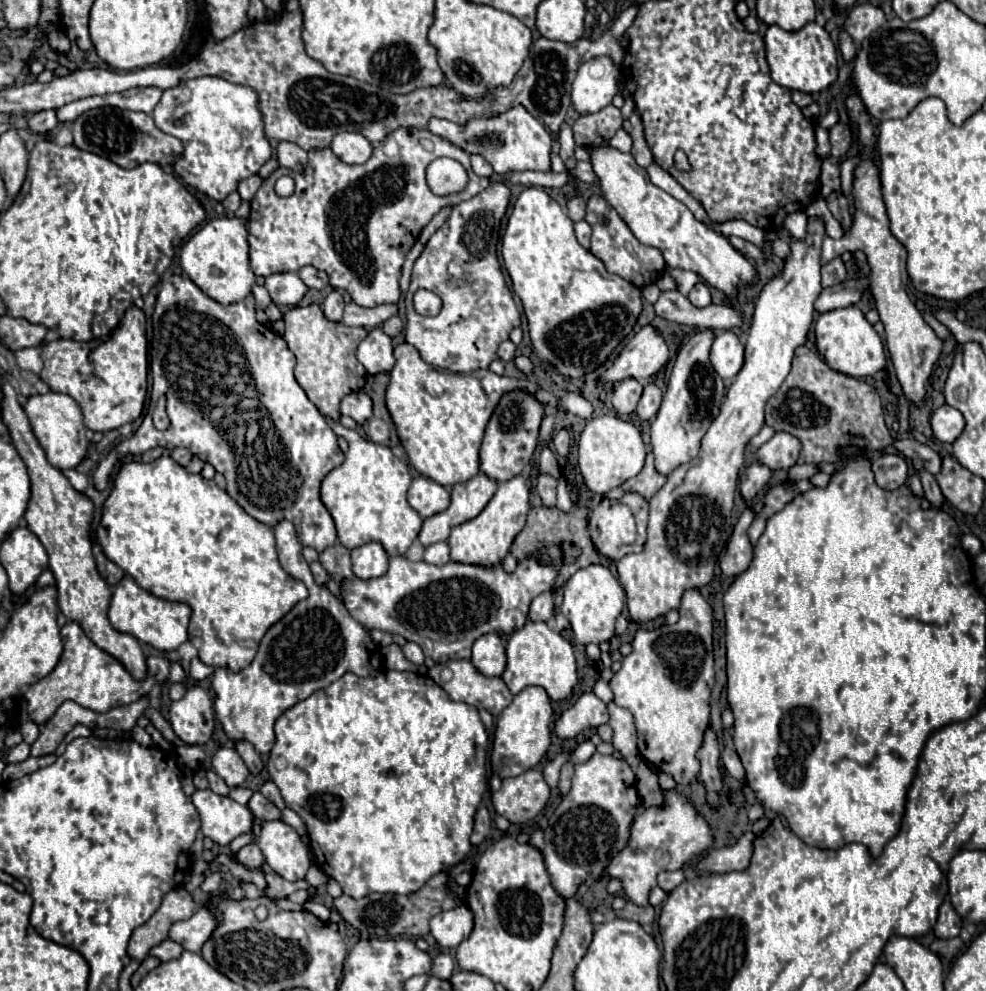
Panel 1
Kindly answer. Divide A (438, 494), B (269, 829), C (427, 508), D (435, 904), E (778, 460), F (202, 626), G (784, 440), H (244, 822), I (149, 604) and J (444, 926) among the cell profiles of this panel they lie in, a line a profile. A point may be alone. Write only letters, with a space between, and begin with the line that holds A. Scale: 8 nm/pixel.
A C
B
D
E G
F
H
I
J

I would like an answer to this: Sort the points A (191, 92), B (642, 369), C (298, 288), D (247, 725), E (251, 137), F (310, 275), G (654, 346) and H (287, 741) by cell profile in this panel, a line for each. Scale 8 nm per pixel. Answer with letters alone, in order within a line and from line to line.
A E
B G
C
D
F
H

